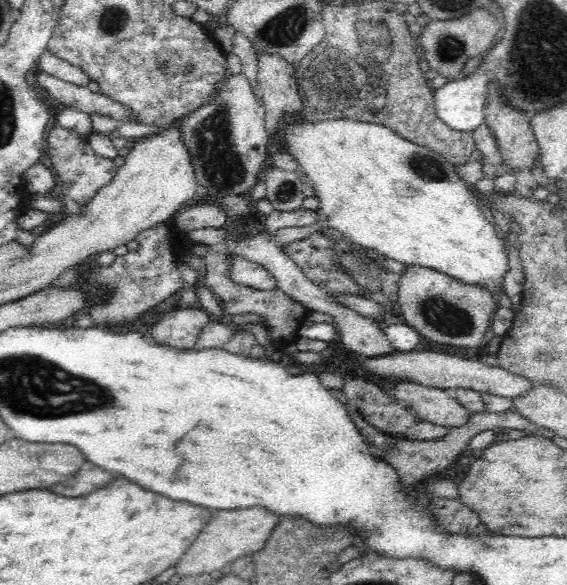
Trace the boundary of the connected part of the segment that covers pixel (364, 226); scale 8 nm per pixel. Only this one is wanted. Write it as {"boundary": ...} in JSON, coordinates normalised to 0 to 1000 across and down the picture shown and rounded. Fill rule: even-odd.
{"boundary":[[[578,203],[568,209],[543,209],[540,205],[526,205],[526,209],[511,210],[499,219],[497,226],[499,250],[504,262],[522,270],[527,280],[527,296],[534,299],[541,311],[554,318],[556,333],[564,338],[563,354],[556,359],[559,364],[559,378],[547,386],[506,388],[497,390],[483,398],[483,412],[490,424],[501,427],[511,417],[538,410],[552,398],[561,398],[564,390],[587,390],[601,397],[617,412],[640,421],[642,424],[656,424],[681,441],[691,441],[698,448],[709,448],[716,455],[744,455],[758,458],[769,465],[776,465],[787,472],[794,472],[818,487],[857,491],[868,504],[873,506],[877,523],[899,526],[901,513],[892,503],[887,491],[887,480],[892,467],[899,460],[896,436],[889,429],[887,409],[878,405],[871,395],[871,381],[854,357],[843,350],[832,338],[831,316],[824,315],[817,304],[802,292],[802,282],[794,279],[783,267],[755,255],[750,250],[711,238],[705,231],[693,227],[684,217],[663,210],[624,209],[614,203]]]}

